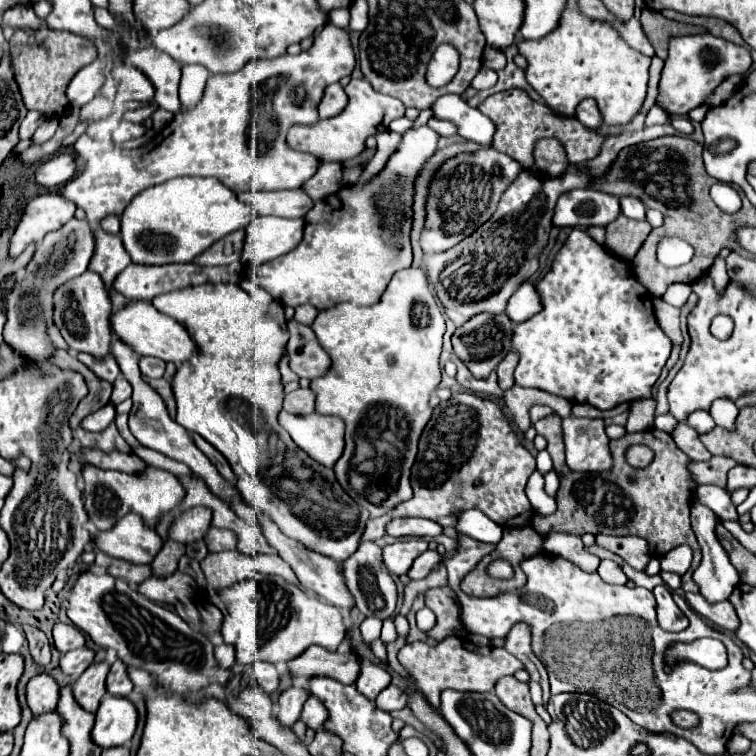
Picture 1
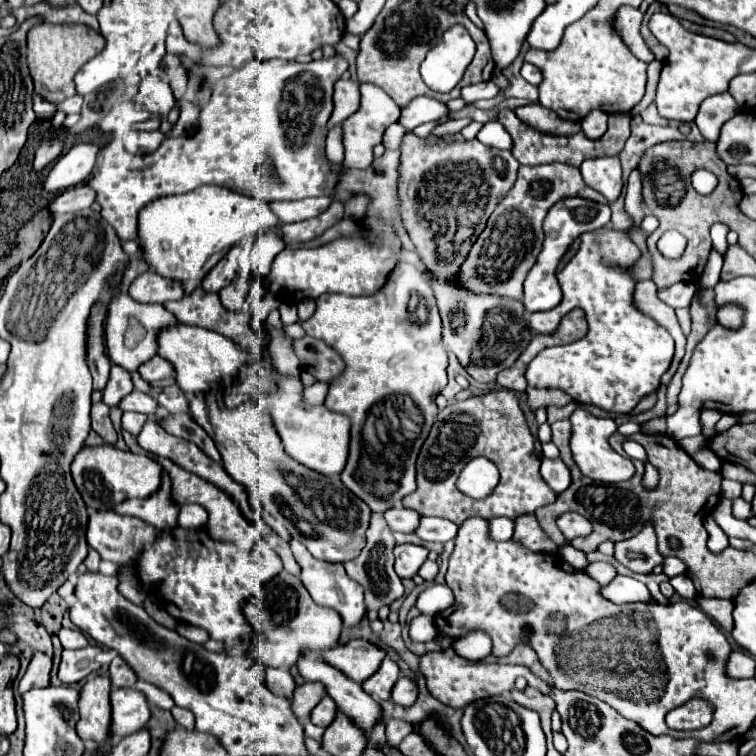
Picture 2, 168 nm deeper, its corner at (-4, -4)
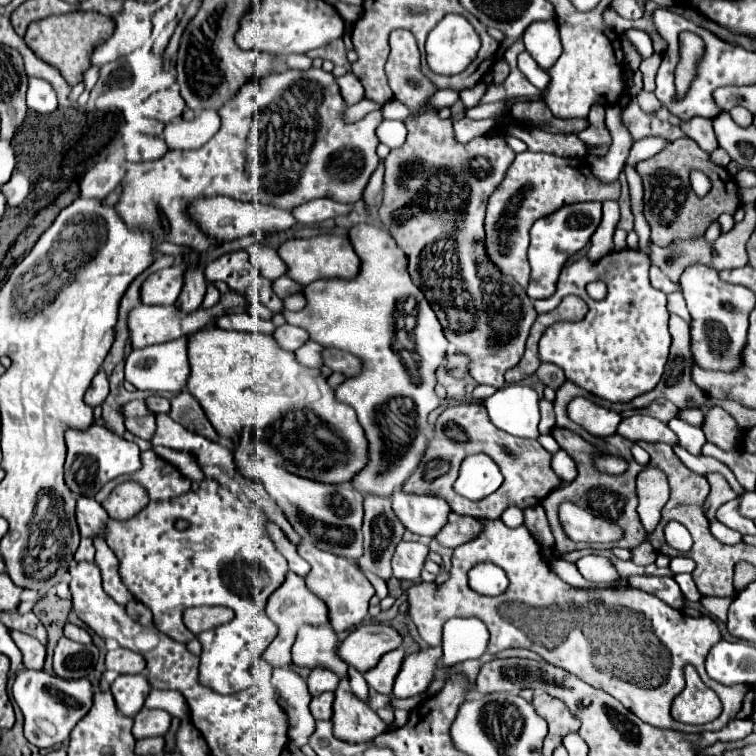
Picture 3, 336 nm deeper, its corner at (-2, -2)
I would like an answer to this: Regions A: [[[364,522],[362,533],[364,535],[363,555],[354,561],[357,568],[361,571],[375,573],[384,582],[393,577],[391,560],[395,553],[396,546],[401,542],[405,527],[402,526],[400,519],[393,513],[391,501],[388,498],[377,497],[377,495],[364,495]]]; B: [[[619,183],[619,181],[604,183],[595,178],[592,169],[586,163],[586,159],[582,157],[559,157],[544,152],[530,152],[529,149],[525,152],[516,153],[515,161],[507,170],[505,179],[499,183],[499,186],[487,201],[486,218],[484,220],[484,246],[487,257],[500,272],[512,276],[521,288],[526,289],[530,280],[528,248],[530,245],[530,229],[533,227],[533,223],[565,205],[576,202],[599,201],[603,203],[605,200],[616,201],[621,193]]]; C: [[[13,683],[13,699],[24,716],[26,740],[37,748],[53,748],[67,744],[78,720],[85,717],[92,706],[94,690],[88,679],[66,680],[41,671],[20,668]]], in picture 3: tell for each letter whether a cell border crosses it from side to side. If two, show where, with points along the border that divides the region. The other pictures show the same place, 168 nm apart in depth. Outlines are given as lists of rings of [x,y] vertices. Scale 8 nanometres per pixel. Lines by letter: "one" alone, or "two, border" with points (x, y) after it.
A: one
B: one
C: one

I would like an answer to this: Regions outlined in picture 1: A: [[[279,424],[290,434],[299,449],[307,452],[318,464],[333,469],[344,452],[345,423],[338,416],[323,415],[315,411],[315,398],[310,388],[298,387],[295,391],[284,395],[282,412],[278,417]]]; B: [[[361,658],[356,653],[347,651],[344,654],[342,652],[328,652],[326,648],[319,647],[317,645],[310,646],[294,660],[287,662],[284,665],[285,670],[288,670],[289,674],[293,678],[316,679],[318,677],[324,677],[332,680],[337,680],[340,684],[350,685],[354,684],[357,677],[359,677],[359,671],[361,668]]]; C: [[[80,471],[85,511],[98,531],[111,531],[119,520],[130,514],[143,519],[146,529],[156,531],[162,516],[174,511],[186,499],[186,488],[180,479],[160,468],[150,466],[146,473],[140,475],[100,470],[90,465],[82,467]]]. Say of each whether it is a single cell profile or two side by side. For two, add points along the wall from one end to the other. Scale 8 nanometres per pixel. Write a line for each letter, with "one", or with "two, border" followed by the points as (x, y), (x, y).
A: two, border (282, 411), (295, 414), (314, 411)
B: one
C: one

